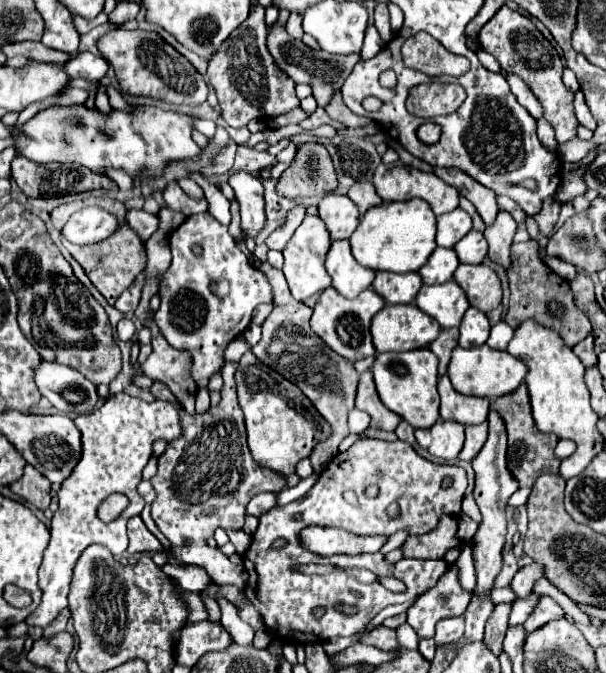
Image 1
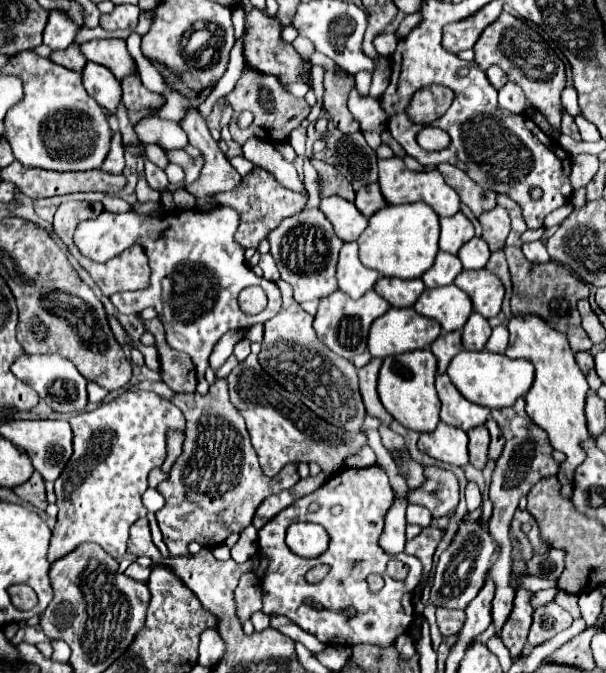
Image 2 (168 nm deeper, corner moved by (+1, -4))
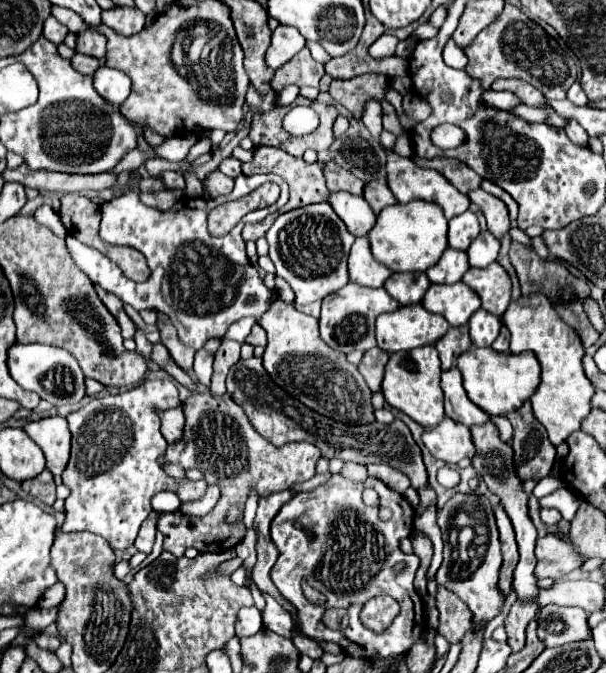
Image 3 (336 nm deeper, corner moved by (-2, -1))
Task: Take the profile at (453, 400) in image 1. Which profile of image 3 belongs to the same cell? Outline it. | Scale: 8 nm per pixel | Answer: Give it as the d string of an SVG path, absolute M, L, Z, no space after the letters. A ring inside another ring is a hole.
M457 367L443 371L441 387L445 391L445 415L447 417L467 427L483 425L489 421L489 415L481 411L475 403L471 403L471 399L467 397L463 383L461 383L461 371Z

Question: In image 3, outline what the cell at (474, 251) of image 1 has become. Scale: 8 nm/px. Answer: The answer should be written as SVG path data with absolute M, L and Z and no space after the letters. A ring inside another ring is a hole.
M483 231L477 239L473 239L471 247L467 249L469 265L487 267L497 259L497 253L499 253L499 241L489 231Z

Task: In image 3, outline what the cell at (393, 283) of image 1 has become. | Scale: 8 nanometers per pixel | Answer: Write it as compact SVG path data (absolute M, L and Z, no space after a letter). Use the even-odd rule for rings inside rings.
M393 273L385 281L387 293L397 299L401 305L411 305L419 303L423 295L427 293L431 281L427 279L425 273Z

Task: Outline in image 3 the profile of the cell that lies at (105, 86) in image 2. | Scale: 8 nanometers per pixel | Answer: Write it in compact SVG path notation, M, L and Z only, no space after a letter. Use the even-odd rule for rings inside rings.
M103 65L97 69L93 81L97 93L113 105L121 105L131 93L131 79L119 69L109 69Z

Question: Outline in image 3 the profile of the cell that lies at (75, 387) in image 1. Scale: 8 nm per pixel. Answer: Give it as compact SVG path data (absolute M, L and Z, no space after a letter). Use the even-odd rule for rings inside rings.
M15 343L7 351L7 367L11 377L27 391L37 393L41 399L51 405L73 405L85 397L83 371L77 359L59 347L43 345L43 343Z

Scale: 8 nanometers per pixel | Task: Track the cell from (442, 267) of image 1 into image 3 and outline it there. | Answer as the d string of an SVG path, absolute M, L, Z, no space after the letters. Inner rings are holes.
M445 249L441 259L427 269L427 277L431 283L457 283L469 269L467 253L459 249Z

